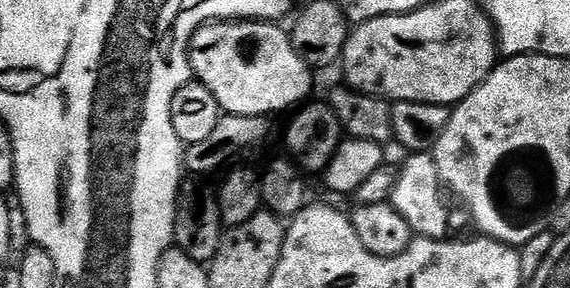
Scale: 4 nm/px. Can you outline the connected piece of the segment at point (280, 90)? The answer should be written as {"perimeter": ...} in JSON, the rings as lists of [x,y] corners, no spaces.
{"perimeter":[[[255,19],[210,21],[190,39],[188,62],[192,65],[192,76],[206,87],[206,91],[210,91],[210,95],[214,95],[214,99],[218,99],[225,114],[271,118],[272,113],[284,113],[292,108],[295,110],[301,103],[309,100],[313,70],[292,46],[291,36],[285,30],[283,33],[280,27],[271,21]]]}

